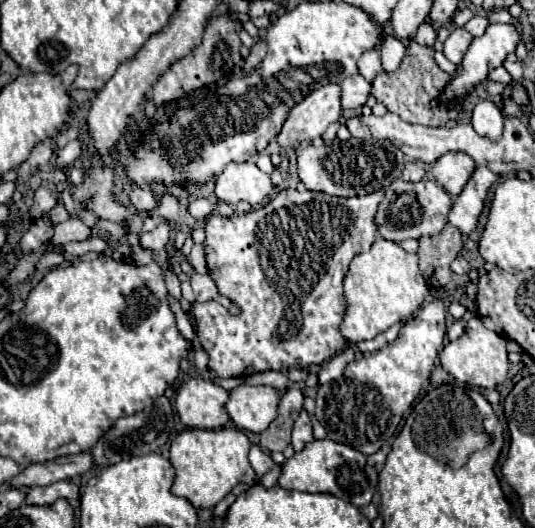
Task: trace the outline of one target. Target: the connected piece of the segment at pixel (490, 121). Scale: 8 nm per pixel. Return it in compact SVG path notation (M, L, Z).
M483 98L475 104L471 124L477 134L487 136L491 140L499 140L499 134L503 132L503 112L497 102L491 98Z

